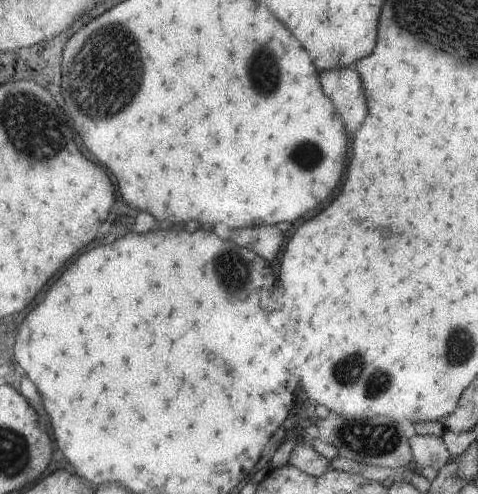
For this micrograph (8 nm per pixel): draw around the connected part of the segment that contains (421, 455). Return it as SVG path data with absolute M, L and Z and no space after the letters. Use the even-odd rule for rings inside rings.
M415 434L409 439L412 449L413 461L417 463L417 467L434 467L437 471L443 467L445 463L452 459L452 455L447 450L443 438L427 434Z

